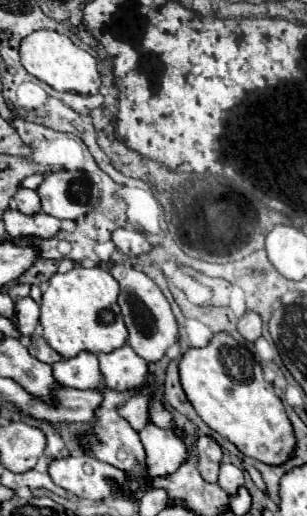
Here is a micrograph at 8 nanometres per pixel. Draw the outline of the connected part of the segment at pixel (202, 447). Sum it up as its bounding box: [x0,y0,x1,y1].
[197,436,221,482]

